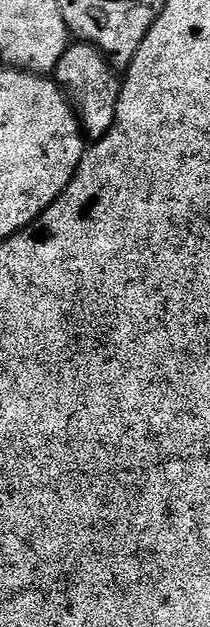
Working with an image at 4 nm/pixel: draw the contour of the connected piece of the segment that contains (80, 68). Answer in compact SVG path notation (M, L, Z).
M83 41L73 42L62 53L54 72L56 84L63 87L69 103L80 120L80 130L89 140L95 141L110 133L110 125L114 125L114 117L118 113L118 97L120 96L121 76L108 63L105 55L94 45Z

